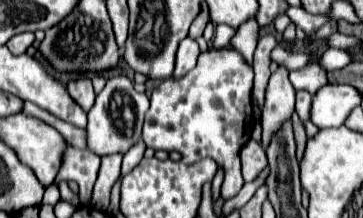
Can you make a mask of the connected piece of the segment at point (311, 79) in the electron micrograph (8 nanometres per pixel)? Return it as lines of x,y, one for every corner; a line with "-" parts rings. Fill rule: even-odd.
310,55
310,63
298,71
290,71
290,81
294,85
294,89
306,89
312,95
328,83
326,79
326,71
316,63
316,55

